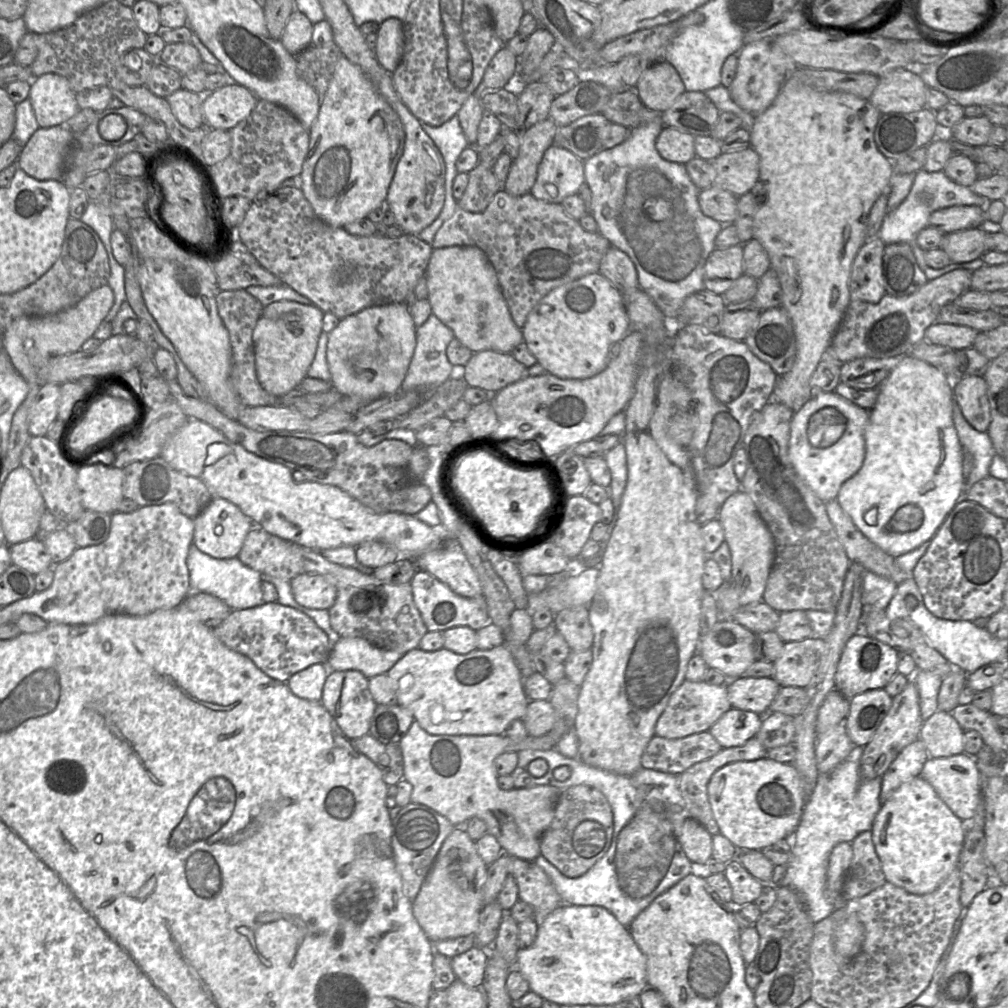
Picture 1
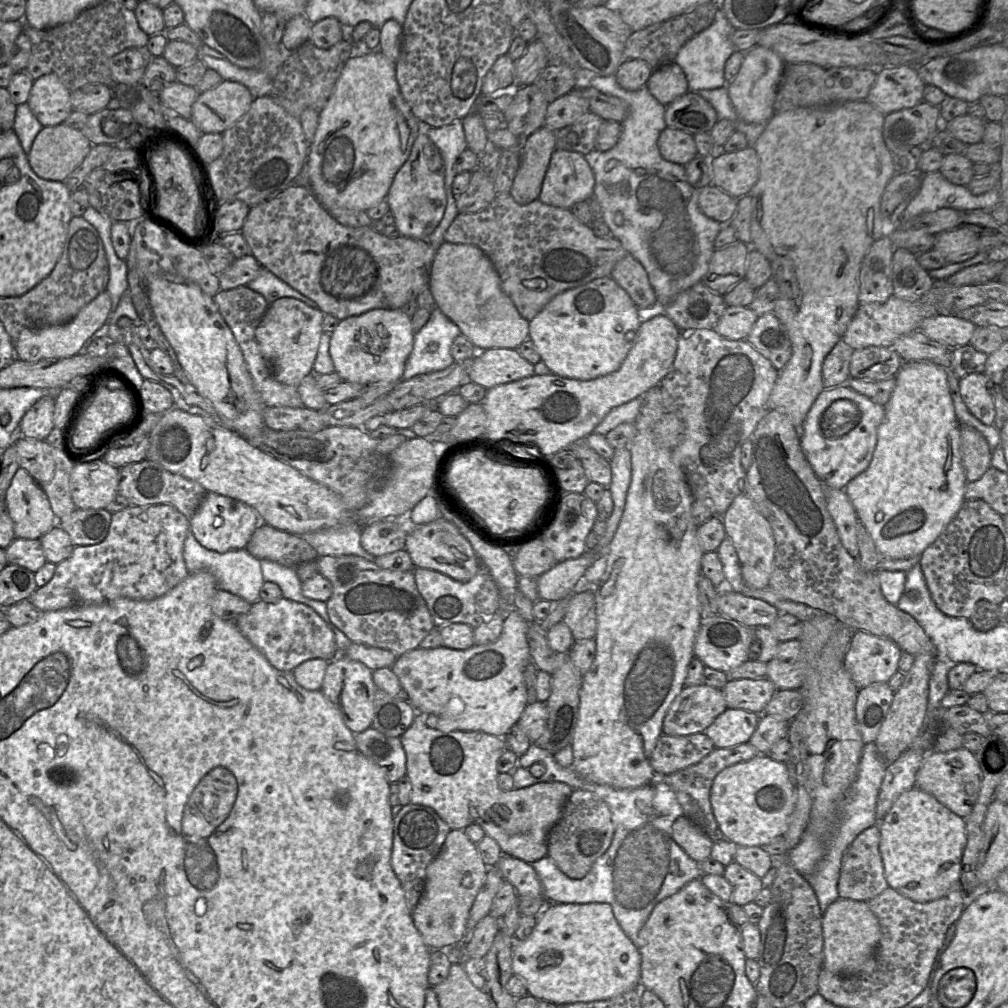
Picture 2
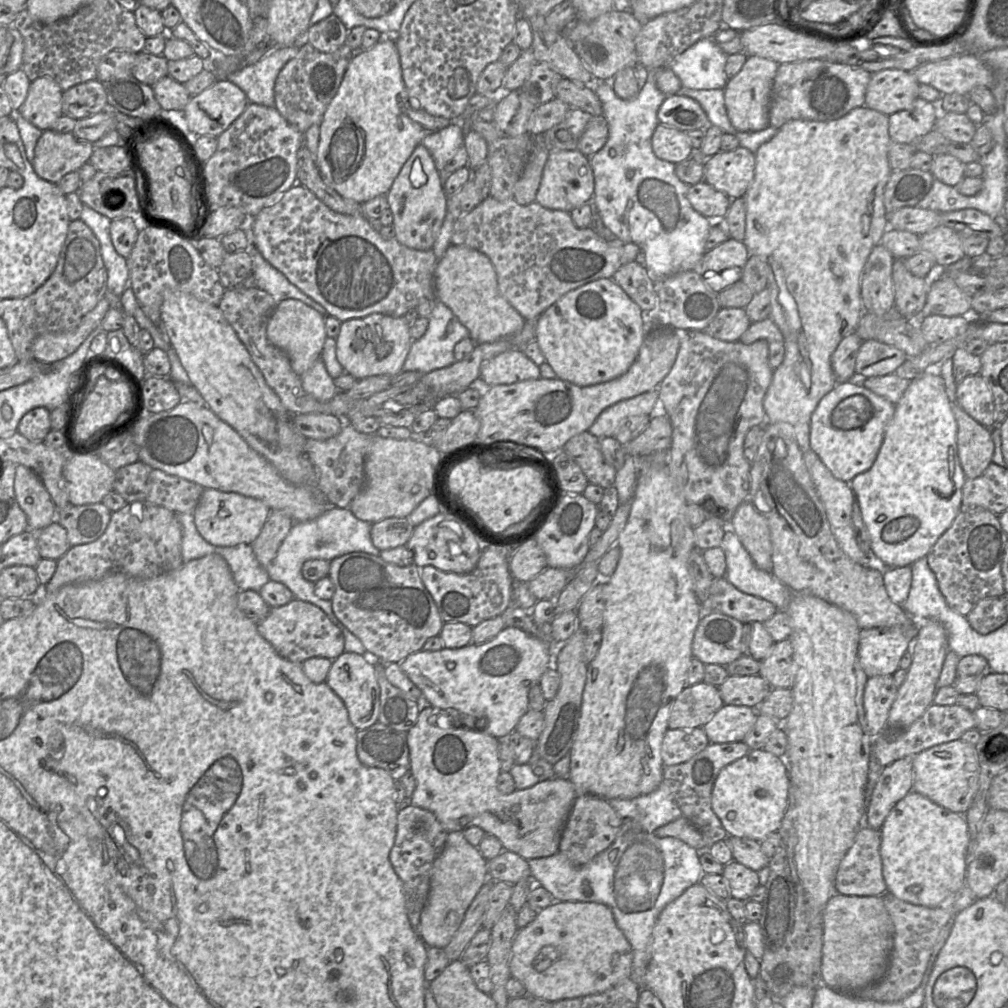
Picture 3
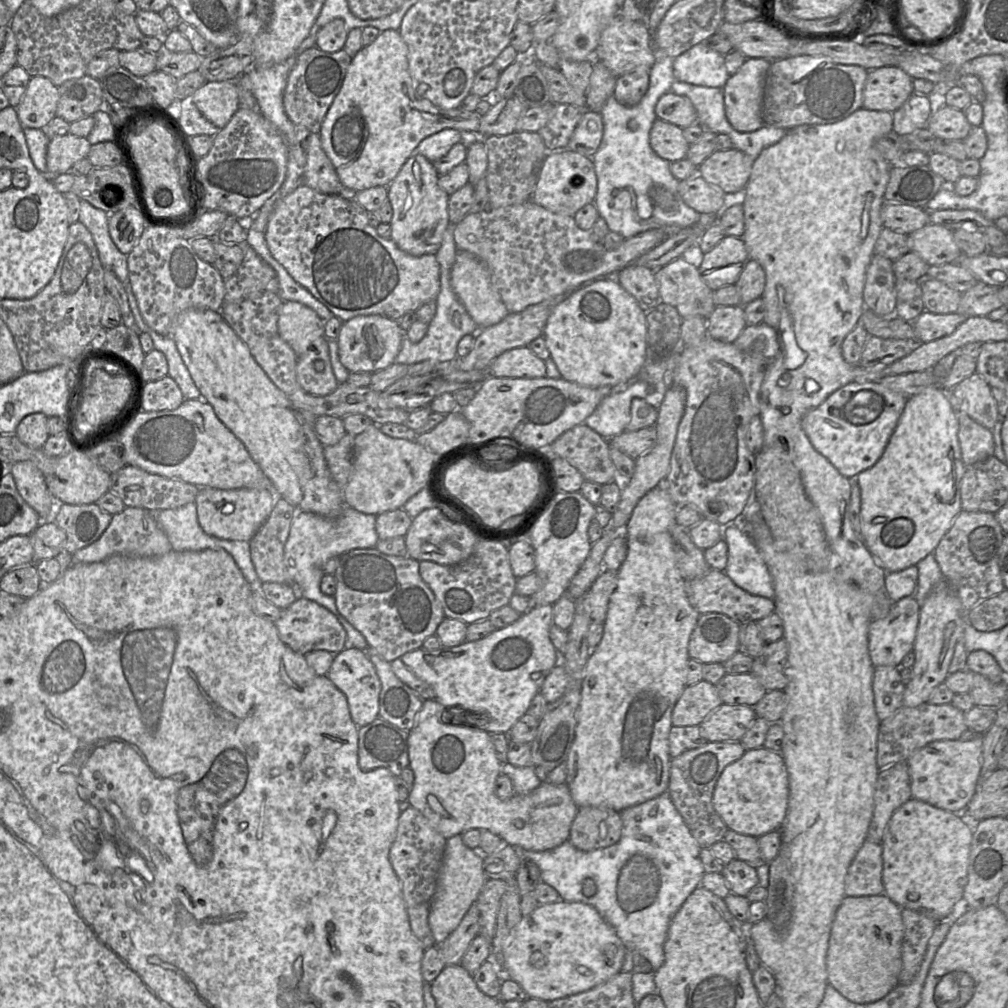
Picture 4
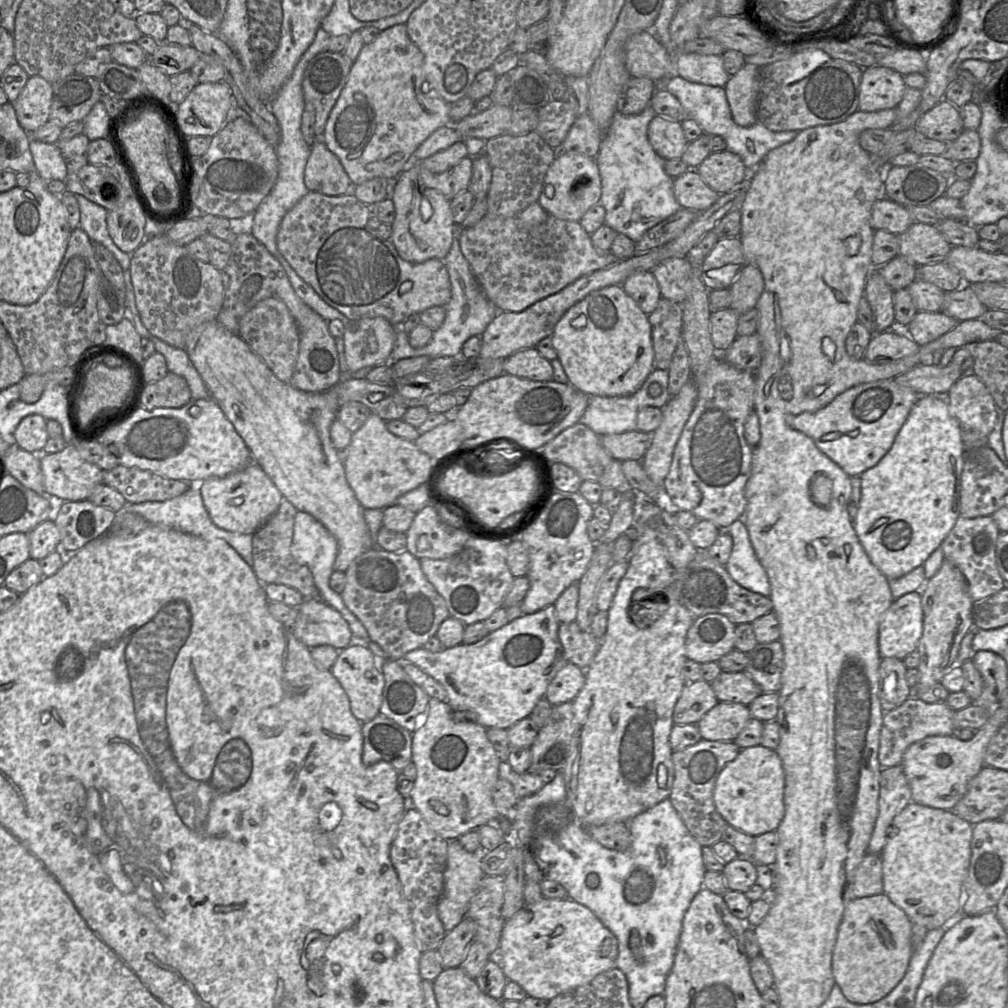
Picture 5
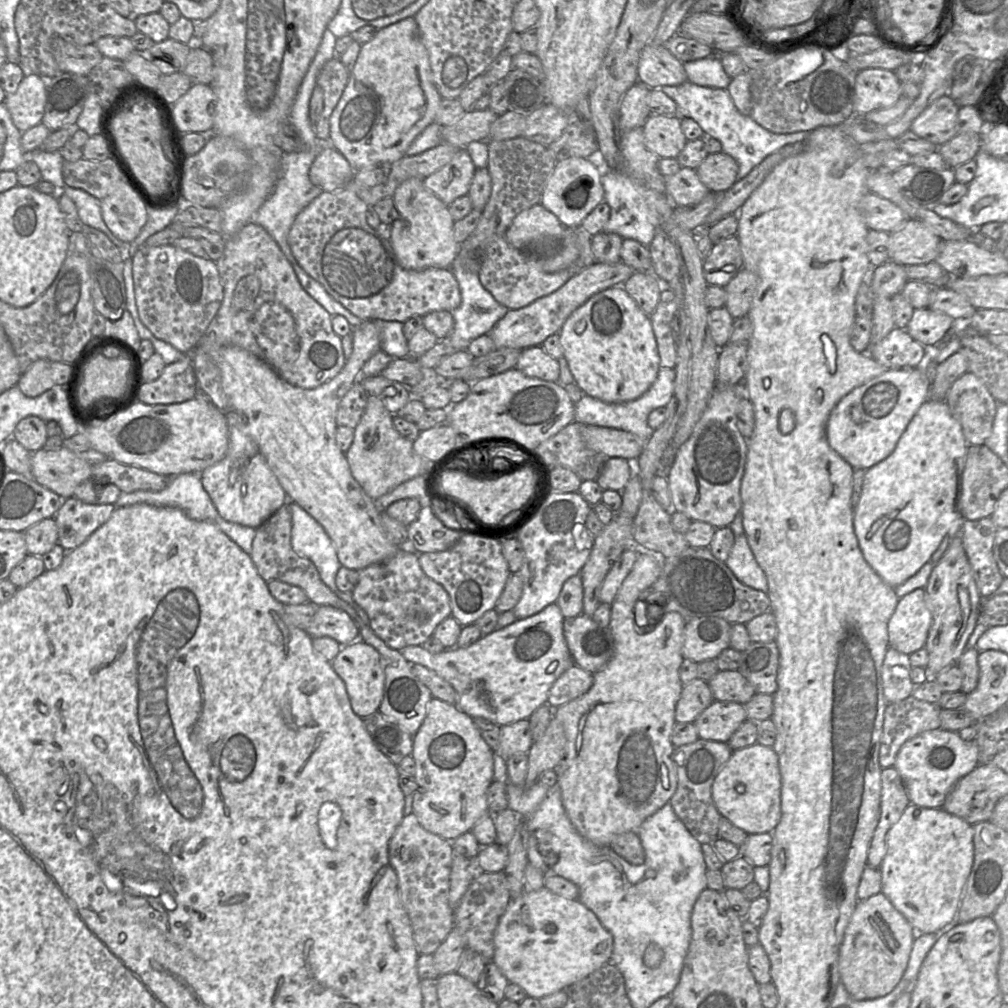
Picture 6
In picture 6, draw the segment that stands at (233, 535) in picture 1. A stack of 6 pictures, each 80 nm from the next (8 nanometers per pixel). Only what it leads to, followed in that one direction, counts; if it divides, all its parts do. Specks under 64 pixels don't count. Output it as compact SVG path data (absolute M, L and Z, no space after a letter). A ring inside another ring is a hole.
M228 424L229 441L225 457L198 475L219 515L226 521L257 529L289 498L260 453L257 443Z

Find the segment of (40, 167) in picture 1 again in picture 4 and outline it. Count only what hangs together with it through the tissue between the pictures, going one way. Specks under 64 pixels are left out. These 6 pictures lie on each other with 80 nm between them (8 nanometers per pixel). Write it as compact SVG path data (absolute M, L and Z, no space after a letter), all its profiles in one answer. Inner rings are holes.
M70 133L50 139L46 154L48 175L68 173L74 163L87 157L91 146L86 137L77 137Z

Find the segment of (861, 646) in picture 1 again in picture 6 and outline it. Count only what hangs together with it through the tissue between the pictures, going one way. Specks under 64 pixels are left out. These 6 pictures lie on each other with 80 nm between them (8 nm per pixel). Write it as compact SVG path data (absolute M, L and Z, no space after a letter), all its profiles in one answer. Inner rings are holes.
M925 588L913 590L899 598L889 620L889 646L908 655L923 648L931 623Z

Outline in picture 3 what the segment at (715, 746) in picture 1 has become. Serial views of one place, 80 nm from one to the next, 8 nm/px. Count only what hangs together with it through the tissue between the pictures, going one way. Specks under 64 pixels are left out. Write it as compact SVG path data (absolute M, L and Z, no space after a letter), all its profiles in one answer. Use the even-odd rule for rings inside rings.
M702 727L668 729L661 744L663 765L667 767L687 762L709 743Z

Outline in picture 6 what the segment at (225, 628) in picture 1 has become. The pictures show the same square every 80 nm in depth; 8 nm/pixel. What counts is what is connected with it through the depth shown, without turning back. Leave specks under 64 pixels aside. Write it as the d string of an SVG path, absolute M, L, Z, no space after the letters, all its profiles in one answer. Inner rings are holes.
M328 605L317 608L305 631L311 638L331 637L341 646L350 645L360 634L359 627L347 613Z

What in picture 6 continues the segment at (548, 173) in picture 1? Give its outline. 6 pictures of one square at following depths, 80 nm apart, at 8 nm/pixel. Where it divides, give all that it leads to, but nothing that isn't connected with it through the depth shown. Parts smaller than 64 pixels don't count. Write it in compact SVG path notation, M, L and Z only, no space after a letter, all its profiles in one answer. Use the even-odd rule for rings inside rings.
M571 157L556 162L546 182L540 204L569 227L579 227L586 216L604 201L597 159Z

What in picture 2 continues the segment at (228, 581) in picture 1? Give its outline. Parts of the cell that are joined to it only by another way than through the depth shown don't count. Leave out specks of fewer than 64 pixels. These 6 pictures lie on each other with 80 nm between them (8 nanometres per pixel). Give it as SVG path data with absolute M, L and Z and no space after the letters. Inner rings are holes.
M191 532L188 533L183 548L184 562L189 573L206 571L216 580L219 590L241 597L250 604L260 600L260 590L264 584L260 560L246 549L218 553L201 546Z

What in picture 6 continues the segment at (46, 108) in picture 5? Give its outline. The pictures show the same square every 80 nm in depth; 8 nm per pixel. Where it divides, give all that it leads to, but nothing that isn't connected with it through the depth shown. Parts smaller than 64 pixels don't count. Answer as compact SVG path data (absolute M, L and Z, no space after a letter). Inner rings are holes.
M37 74L25 75L17 91L6 95L4 104L21 133L41 124L46 104L45 79Z

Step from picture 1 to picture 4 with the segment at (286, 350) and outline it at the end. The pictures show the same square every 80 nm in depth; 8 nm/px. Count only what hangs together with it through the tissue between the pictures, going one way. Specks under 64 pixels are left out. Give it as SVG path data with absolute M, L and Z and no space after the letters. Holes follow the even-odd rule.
M287 300L280 309L278 332L300 357L316 339L324 336L324 323L313 309Z

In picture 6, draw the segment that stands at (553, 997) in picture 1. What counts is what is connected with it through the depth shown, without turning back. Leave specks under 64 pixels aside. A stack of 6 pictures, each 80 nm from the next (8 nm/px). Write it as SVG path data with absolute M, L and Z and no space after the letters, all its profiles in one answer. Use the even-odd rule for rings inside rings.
M543 887L512 898L494 932L493 962L509 983L517 984L528 997L541 999L584 979L611 961L614 940L596 915L578 899L567 899Z

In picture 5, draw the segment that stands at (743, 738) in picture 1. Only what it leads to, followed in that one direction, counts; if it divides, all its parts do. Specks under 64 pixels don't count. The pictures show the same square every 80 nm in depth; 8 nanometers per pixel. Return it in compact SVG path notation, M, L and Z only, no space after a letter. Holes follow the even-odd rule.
M719 701L696 725L704 740L734 742L751 717L747 705Z

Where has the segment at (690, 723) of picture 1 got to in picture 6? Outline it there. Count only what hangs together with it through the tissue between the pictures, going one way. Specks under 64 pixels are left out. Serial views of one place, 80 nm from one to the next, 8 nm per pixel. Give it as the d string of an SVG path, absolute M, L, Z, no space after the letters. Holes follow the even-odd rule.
M696 678L682 688L676 704L676 723L693 723L696 718L714 701L707 682Z

